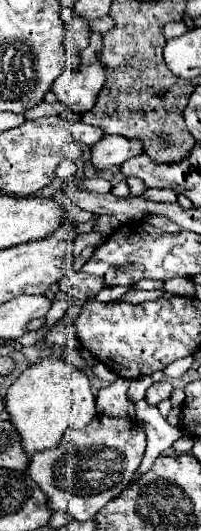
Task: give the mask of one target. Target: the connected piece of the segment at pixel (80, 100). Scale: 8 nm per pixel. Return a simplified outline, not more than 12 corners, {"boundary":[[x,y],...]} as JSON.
{"boundary":[[91,33],[77,71],[67,69],[53,93],[71,111],[89,111],[105,83],[97,57],[101,35]]}

